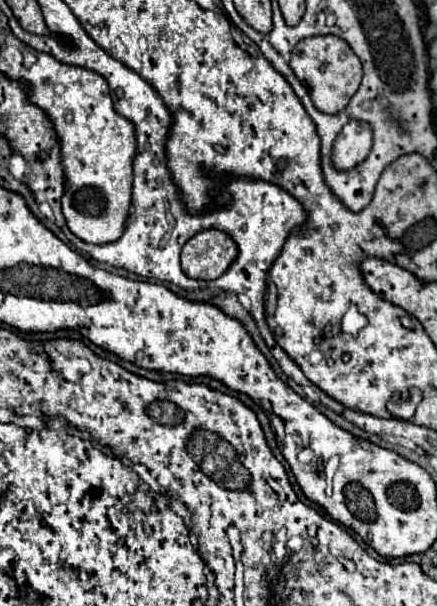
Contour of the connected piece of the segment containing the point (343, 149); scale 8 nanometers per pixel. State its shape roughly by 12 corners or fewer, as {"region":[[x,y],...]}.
{"region":[[349,120],[333,146],[333,164],[351,170],[371,152],[367,122]]}

